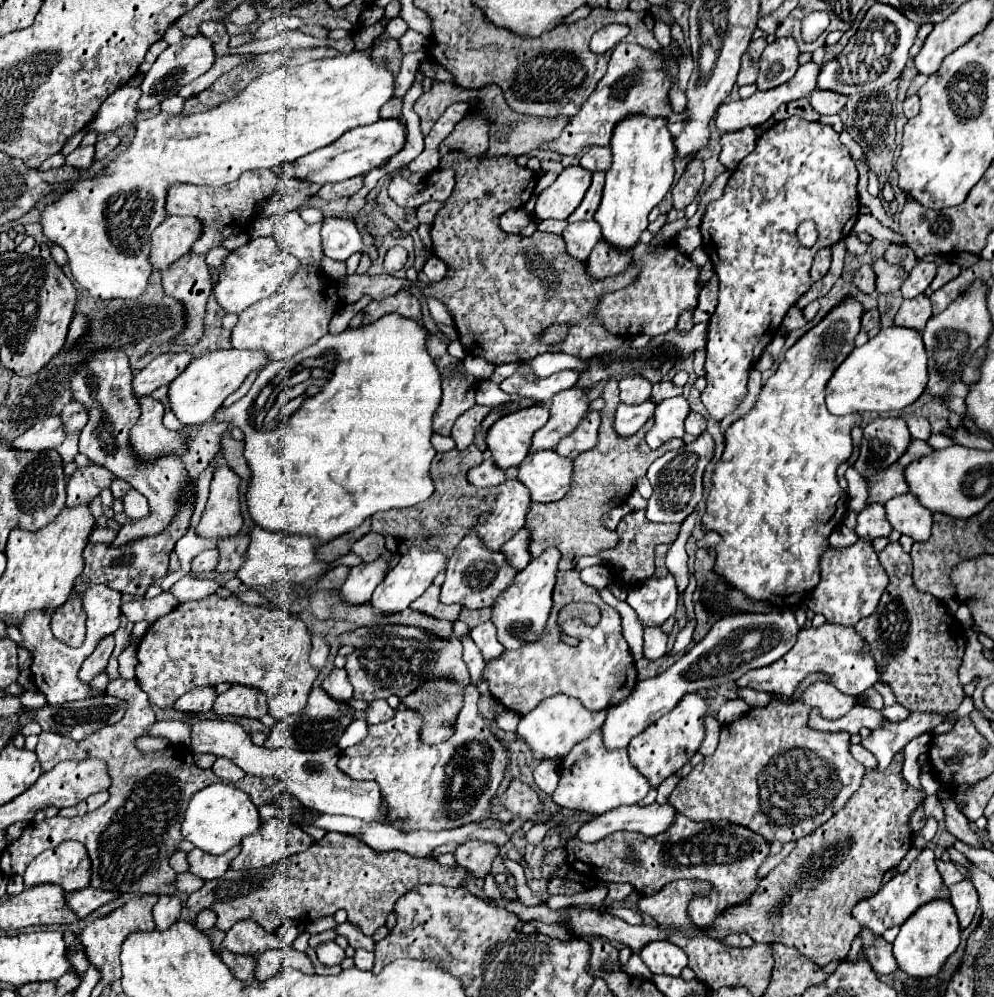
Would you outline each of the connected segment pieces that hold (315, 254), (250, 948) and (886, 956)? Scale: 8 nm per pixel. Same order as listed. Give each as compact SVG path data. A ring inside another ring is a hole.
M297 211L281 215L279 223L275 225L275 241L279 247L283 247L287 253L299 259L301 265L305 265L309 271L321 273L321 239L319 231L323 227L323 219L309 225L305 223Z
M239 921L227 931L223 947L233 953L247 953L255 957L259 953L265 953L267 949L283 949L285 943L277 937L277 933L267 933L255 921Z
M861 929L859 937L863 941L863 955L865 955L867 961L871 961L871 969L875 973L889 975L889 973L893 973L897 969L891 945L885 943L883 937L877 937L867 929Z

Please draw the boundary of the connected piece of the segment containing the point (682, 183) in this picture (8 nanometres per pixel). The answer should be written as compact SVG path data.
M691 159L687 163L685 173L681 175L681 179L671 189L673 207L675 209L685 209L697 197L697 191L701 187L701 183L703 183L703 163L699 159Z

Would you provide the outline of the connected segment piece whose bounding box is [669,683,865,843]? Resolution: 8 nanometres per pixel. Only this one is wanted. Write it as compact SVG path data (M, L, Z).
M829 683L809 685L799 701L785 703L781 699L771 699L767 707L751 709L741 719L721 727L721 739L713 755L705 757L693 771L679 781L669 797L669 803L689 819L697 821L729 821L743 825L757 835L763 835L767 843L797 841L813 833L819 825L829 821L859 789L865 775L865 767L855 761L849 753L849 733L821 733L807 727L807 715L812 708L818 707L823 717L839 719L856 705L856 697L835 691Z

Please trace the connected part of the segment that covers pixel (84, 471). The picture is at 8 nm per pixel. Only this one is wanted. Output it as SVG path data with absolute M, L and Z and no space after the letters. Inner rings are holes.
M99 465L81 467L67 481L67 507L89 505L103 489L107 489L117 477Z

